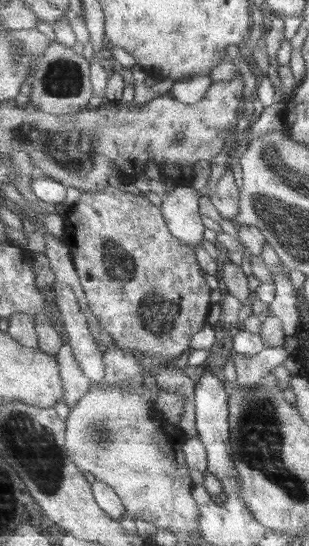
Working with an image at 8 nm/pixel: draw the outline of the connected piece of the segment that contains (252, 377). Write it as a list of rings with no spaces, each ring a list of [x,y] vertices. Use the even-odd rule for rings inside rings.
[[[265,347],[255,356],[247,356],[240,352],[232,351],[233,361],[236,366],[238,383],[246,388],[254,388],[264,381],[264,376],[289,358],[287,350],[283,347]]]

